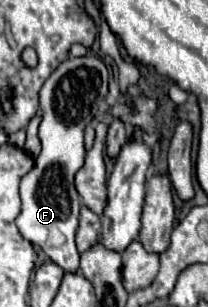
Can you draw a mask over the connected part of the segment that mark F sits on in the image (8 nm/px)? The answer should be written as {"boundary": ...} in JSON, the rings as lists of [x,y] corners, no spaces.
{"boundary":[[[98,56],[64,60],[40,90],[44,116],[38,136],[42,140],[42,152],[34,160],[34,168],[20,182],[22,212],[16,218],[16,226],[26,240],[40,246],[64,272],[80,272],[80,254],[74,244],[80,196],[74,188],[74,174],[84,164],[84,128],[96,116],[106,94],[108,68]]]}

